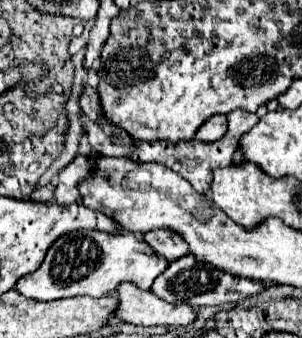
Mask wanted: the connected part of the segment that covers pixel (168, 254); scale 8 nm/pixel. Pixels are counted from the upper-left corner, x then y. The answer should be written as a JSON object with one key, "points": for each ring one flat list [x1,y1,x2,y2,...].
{"points":[[160,228,160,230,146,232,144,242,148,242,148,246,152,246,152,250,156,250,156,254,164,256,168,262,178,260,180,256,184,256,188,252,188,244,172,230]]}

